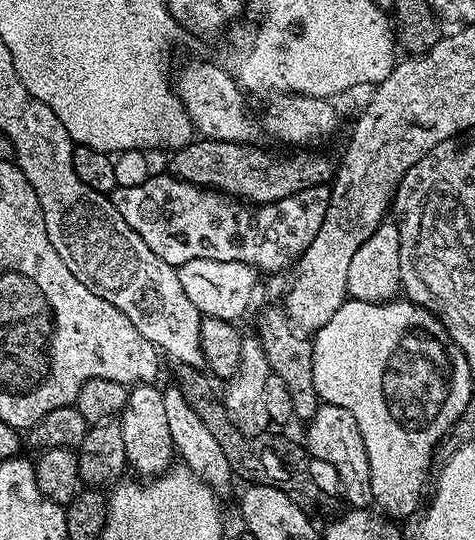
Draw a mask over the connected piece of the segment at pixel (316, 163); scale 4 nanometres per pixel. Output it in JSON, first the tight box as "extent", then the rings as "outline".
{"extent":[171,138,334,205],"outline":[[[197,138],[179,151],[171,152],[171,174],[187,183],[206,187],[248,205],[276,203],[282,197],[301,191],[304,187],[327,184],[334,175],[334,163],[324,155],[315,155],[315,150],[300,149],[297,155],[275,155],[263,151],[260,145],[227,143],[217,139]]]}

